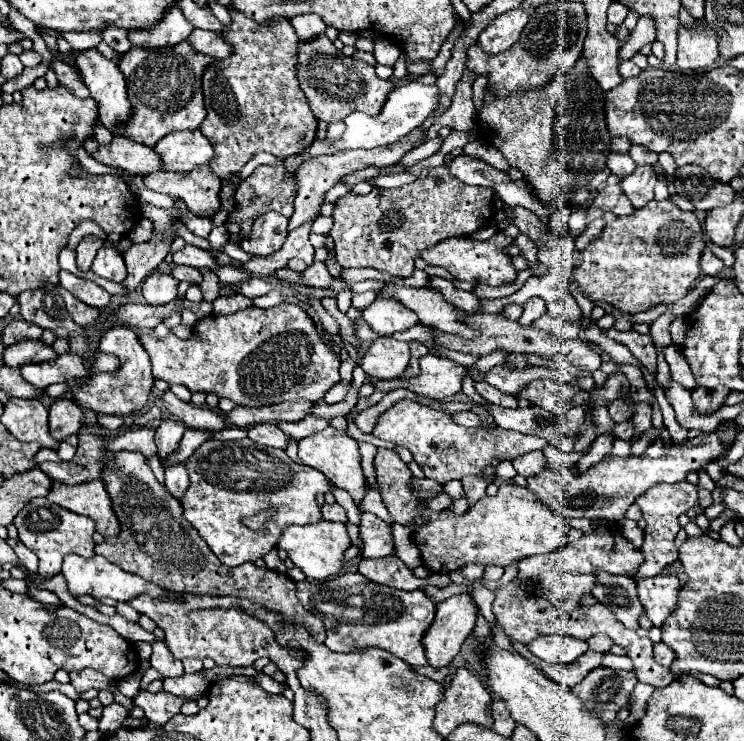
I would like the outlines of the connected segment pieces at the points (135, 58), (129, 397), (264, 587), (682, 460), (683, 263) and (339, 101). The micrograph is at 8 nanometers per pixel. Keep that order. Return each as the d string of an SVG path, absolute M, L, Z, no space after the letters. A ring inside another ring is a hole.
M180 42L172 48L130 48L118 62L118 68L126 76L128 96L132 102L132 120L120 128L118 134L140 144L154 146L170 132L198 130L206 118L202 100L202 72L212 62L212 58L194 52L188 42Z
M116 326L116 328L108 330L100 338L98 352L116 356L120 360L120 368L116 372L94 372L92 376L74 384L70 388L74 400L82 408L94 410L96 414L110 414L110 416L122 416L122 418L148 406L154 376L152 376L152 368L150 368L150 358L144 352L144 348L140 346L136 332L132 328L124 328L124 326Z
M120 452L116 460L108 462L102 470L102 482L112 498L112 508L122 524L116 538L106 538L94 550L108 558L112 564L128 570L144 580L166 588L170 594L194 594L194 596L234 596L240 600L252 600L270 612L282 616L284 622L306 628L316 640L324 640L324 624L318 616L304 610L296 596L294 582L270 568L258 568L252 562L228 568L220 564L218 556L200 538L196 528L182 516L182 504L154 478L146 458L138 452Z
M716 432L700 434L688 438L682 444L672 444L672 448L662 448L660 440L648 446L642 456L616 458L608 456L606 460L590 466L584 472L576 472L574 466L564 470L544 468L540 476L526 478L526 488L538 496L538 500L548 506L552 512L564 518L588 518L588 520L622 520L628 506L652 488L658 482L678 482L684 480L690 470L702 470L710 460L724 456L724 444Z
M670 198L666 200L652 200L648 206L634 210L628 216L616 216L596 238L590 242L584 250L580 250L580 264L574 266L572 270L572 286L578 286L578 290L592 302L606 302L612 308L618 308L628 314L644 312L656 304L662 302L676 302L680 300L692 286L694 282L702 276L700 270L700 256L704 252L706 244L702 240L702 224L700 220L690 214L680 210ZM652 220L656 220L656 238L652 238ZM658 222L666 222L666 228L660 228Z
M326 34L318 36L316 40L310 40L308 44L298 42L296 78L310 102L314 116L324 122L344 120L354 110L362 110L370 116L376 116L388 92L392 90L392 82L378 78L374 66L336 50L336 46L328 40Z

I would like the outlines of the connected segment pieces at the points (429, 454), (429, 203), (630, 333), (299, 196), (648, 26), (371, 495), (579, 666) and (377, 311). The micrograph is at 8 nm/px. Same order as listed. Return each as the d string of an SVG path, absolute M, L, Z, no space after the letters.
M398 400L388 412L384 412L376 428L372 432L374 436L382 440L390 440L394 444L400 444L408 448L414 456L414 460L424 470L426 478L432 478L440 484L446 484L450 480L462 480L464 476L478 474L486 466L490 466L494 460L514 460L520 454L542 450L548 446L544 438L526 436L516 430L504 430L504 428L464 428L454 422L452 414L444 410L436 410L432 406L426 406L416 400Z
M446 166L430 168L428 176L414 180L402 188L372 188L368 196L348 194L334 202L334 226L330 236L336 246L336 260L346 268L370 266L396 277L409 277L414 272L414 260L434 244L454 238L454 236L472 236L478 228L484 228L492 222L492 188L472 188L456 180Z
M610 328L606 330L606 336L624 344L634 358L638 358L642 362L644 368L648 368L650 372L656 371L656 362L658 362L658 354L656 354L656 348L654 348L654 342L652 342L652 336L644 336L636 330L616 330L616 328Z
M414 130L410 132L406 138L402 138L400 142L394 142L394 144L388 144L388 146L378 146L378 148L372 148L372 150L344 150L340 154L334 154L334 156L316 156L316 158L310 158L306 160L294 174L294 184L296 184L296 198L294 198L294 214L290 218L290 224L288 224L288 230L294 230L310 220L314 220L318 216L318 210L320 210L320 204L324 202L324 194L334 186L338 184L344 176L352 174L352 172L358 172L358 170L364 170L364 168L370 168L370 166L380 166L380 168L386 168L386 166L394 166L396 162L402 160L402 156L412 148L412 144L420 142L422 138L426 136L426 132L422 130Z
M642 16L638 20L635 28L630 32L626 44L622 46L620 54L618 54L618 62L630 60L636 52L640 52L646 44L652 44L656 40L656 28L654 28L654 20L648 16Z
M370 482L370 486L372 486L372 490L360 500L360 504L358 504L358 508L360 508L360 512L372 512L372 514L376 514L378 518L382 518L384 522L388 522L388 524L392 524L392 518L390 518L390 514L388 514L388 510L384 508L384 504L382 504L382 498L380 498L380 494L378 494L378 490L376 490L376 486L374 486L374 482Z
M512 642L514 649L524 658L528 658L536 668L540 668L548 678L564 684L566 688L572 688L574 684L578 684L590 670L594 670L596 666L602 664L602 658L606 656L604 652L594 652L588 650L584 656L580 656L576 662L568 664L568 666L556 666L556 664L548 664L542 660L536 660L528 650L527 646L518 642Z
M376 296L376 300L362 312L362 318L378 336L392 336L418 322L418 316L412 314L412 310L398 300L384 296Z

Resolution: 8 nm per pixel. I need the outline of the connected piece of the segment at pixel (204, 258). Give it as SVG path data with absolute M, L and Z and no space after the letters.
M188 244L172 256L172 262L174 262L174 264L194 266L194 268L200 268L200 266L210 266L210 268L214 268L214 266L216 266L216 260L214 260L206 250L196 248L196 246L188 246Z

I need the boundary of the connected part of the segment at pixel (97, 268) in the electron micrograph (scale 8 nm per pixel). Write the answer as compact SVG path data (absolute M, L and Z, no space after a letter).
M104 246L96 254L96 260L92 262L92 272L112 280L112 282L122 282L126 276L126 266L122 260L122 254L114 246Z

